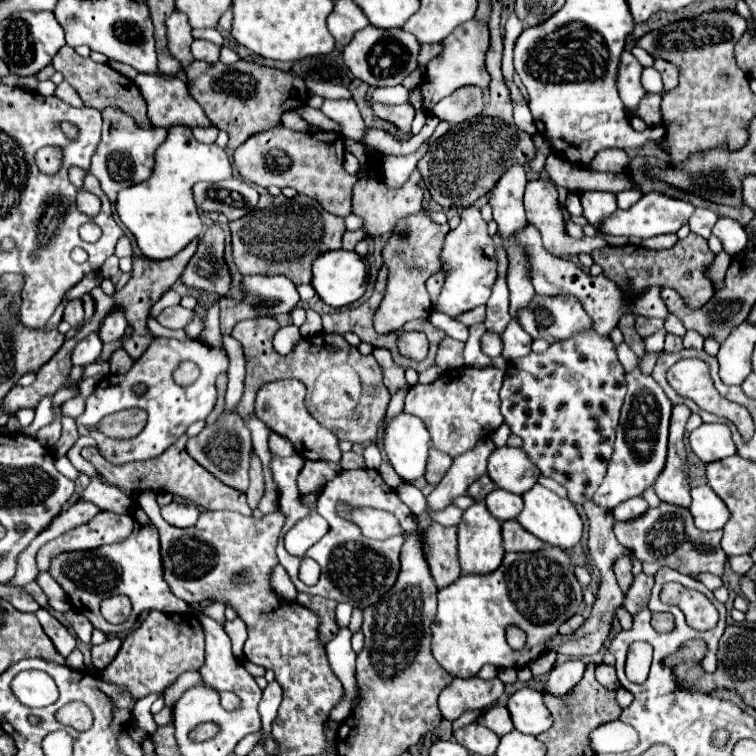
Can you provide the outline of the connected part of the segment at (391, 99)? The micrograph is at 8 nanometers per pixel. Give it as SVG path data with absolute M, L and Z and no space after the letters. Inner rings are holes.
M397 85L392 87L378 87L374 91L374 97L370 103L384 103L385 105L396 105L396 103L410 103L409 94L405 94L405 87Z

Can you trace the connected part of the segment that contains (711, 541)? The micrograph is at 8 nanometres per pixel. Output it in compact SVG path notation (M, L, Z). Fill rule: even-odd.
M662 503L656 509L650 509L644 519L632 519L632 523L616 523L614 525L616 539L632 551L632 555L642 561L644 573L656 575L660 567L670 567L680 573L686 573L690 577L696 577L698 573L714 573L722 575L724 565L728 561L726 553L720 547L722 531L700 531L694 527L692 515L688 509L672 507L668 503Z

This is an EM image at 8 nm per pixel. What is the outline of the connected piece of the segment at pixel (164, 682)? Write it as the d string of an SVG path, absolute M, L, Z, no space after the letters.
M150 611L144 623L132 631L120 647L116 659L100 671L100 677L118 689L126 691L132 699L148 697L150 693L162 693L180 673L198 671L204 665L204 631L200 621L190 613L162 613Z

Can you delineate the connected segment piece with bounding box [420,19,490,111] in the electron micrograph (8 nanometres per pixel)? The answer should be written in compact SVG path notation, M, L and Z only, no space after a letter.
M472 19L456 27L444 41L442 53L428 61L426 65L426 79L420 85L424 95L424 109L430 111L432 103L438 103L442 97L458 91L466 85L476 85L482 91L488 91L490 73L486 69L486 53L490 51L490 29L480 19Z

